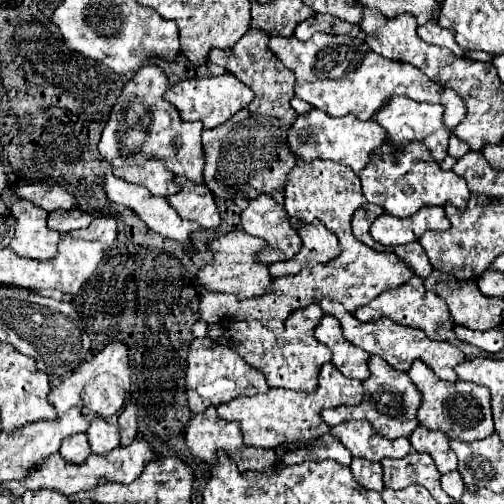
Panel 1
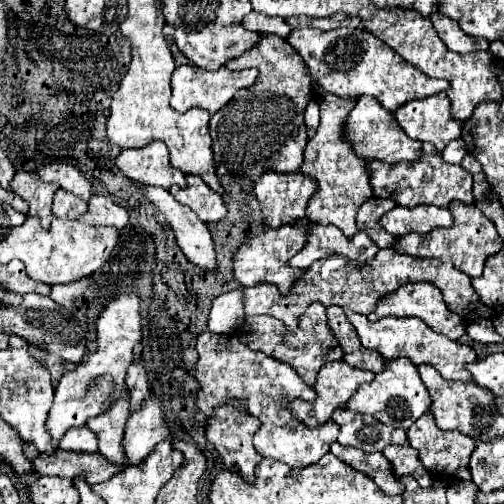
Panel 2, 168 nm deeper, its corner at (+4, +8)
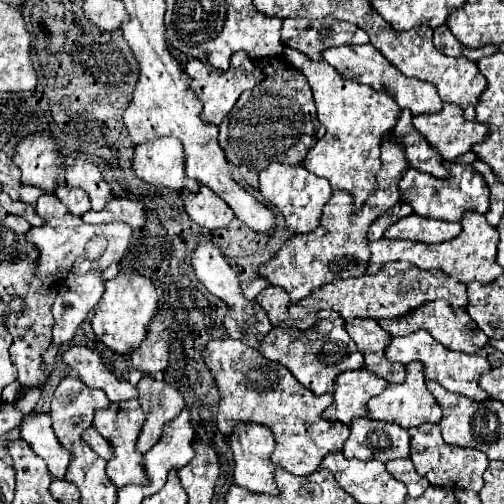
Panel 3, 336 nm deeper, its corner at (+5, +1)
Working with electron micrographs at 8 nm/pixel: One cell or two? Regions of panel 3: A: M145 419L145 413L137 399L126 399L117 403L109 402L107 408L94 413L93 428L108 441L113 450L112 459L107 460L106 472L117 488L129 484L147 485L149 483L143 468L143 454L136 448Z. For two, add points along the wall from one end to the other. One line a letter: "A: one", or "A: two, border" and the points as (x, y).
A: one

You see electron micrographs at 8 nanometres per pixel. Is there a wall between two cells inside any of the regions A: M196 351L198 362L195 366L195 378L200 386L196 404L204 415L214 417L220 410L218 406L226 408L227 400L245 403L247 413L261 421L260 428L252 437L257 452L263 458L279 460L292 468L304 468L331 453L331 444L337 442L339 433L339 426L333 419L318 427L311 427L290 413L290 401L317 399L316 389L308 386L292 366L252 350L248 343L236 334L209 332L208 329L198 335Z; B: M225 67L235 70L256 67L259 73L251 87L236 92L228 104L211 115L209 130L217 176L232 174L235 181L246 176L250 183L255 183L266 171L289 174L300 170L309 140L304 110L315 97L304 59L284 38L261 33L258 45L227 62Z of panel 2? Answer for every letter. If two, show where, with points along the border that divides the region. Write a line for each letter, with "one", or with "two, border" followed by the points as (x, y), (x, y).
A: one
B: one

